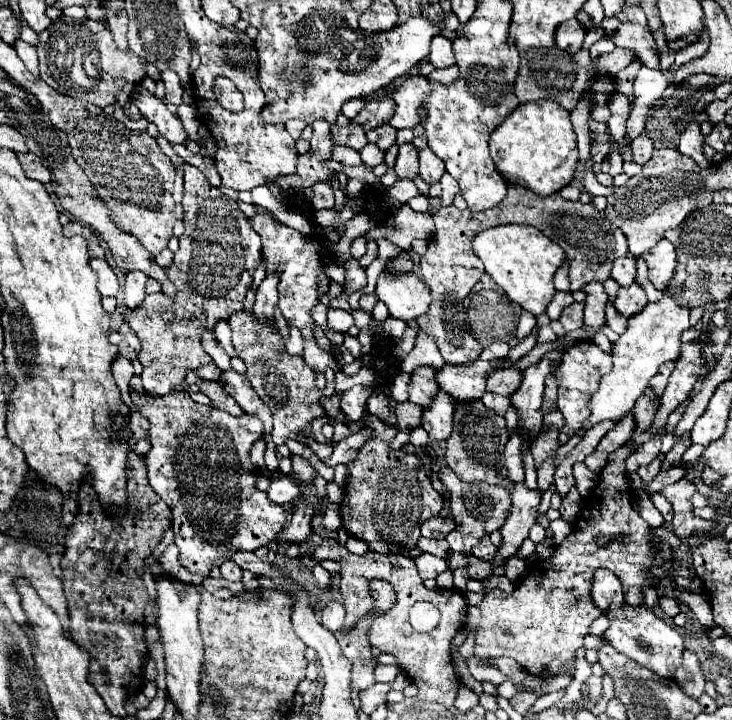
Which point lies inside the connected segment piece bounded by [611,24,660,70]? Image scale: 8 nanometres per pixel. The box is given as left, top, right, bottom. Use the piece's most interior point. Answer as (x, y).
(630, 36)

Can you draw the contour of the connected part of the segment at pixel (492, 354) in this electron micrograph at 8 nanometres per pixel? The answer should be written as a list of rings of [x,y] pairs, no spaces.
[[[493,342],[491,346],[483,348],[481,360],[501,360],[501,358],[505,358],[509,354],[509,350],[511,350],[509,344],[505,344],[505,342]]]

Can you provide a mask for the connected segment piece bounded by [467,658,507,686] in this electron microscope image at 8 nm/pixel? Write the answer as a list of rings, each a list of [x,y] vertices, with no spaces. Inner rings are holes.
[[[471,658],[467,660],[467,666],[469,666],[469,674],[479,680],[479,682],[491,682],[491,684],[501,684],[507,680],[507,676],[499,670],[499,668],[493,668],[489,666],[485,660],[477,660],[477,658]]]

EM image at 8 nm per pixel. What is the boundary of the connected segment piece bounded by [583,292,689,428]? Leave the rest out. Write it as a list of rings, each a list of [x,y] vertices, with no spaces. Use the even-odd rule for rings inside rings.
[[[663,292],[659,302],[647,304],[635,318],[629,318],[627,330],[613,344],[613,370],[601,378],[599,390],[591,396],[591,416],[585,420],[583,428],[591,428],[601,420],[619,420],[625,412],[629,412],[635,400],[647,388],[651,376],[657,374],[659,366],[667,360],[677,360],[681,354],[681,334],[689,328],[689,308],[683,308],[671,298],[671,294]]]

